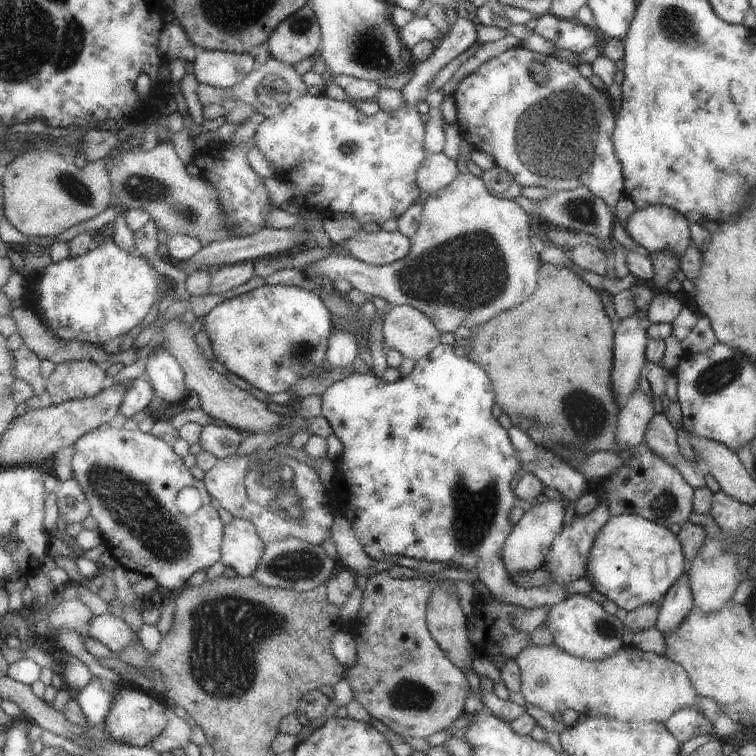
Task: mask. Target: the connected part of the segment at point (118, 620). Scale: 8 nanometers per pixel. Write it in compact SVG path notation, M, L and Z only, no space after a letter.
M111 610L96 615L89 626L89 636L99 640L112 651L118 652L127 646L140 643L140 634L135 632L122 617Z

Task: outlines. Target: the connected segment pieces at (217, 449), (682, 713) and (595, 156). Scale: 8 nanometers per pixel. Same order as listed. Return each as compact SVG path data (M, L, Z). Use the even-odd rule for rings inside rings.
M206 425L201 436L202 450L207 450L221 459L238 452L246 436L240 430L228 426Z
M700 706L677 710L664 726L682 743L698 736L713 736L713 724L700 712Z
M522 44L515 48L510 48L498 56L490 58L490 60L480 65L474 72L468 74L458 84L457 90L453 94L456 112L457 112L457 126L460 130L460 135L470 146L474 149L484 150L484 152L491 154L496 161L496 164L503 168L506 172L514 177L514 180L521 186L540 186L540 188L547 188L549 190L573 189L577 186L585 186L589 188L594 196L601 198L610 208L615 208L616 203L623 195L623 174L622 167L619 160L616 158L614 152L614 143L612 142L612 133L615 127L615 116L611 106L611 101L607 93L596 89L589 79L582 77L578 71L578 66L572 65L553 55L541 54L522 47ZM529 62L541 62L549 72L548 78L541 83L535 83L529 71Z

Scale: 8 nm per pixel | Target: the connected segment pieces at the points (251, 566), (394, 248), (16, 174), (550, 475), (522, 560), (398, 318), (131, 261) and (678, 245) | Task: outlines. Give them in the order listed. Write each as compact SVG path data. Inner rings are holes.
M234 517L225 526L222 562L239 575L253 577L262 562L267 542L259 535L259 529L251 520Z
M360 229L350 240L341 243L354 255L369 265L387 265L404 258L410 250L411 240L400 231L387 232L383 229L375 234Z
M51 149L18 154L1 174L5 216L27 236L60 236L64 230L90 220L114 204L113 180L105 159L83 168L70 157Z
M511 427L507 431L520 459L521 468L536 475L544 487L558 490L569 501L578 501L582 495L588 493L589 480L558 454L538 446L518 427Z
M550 499L544 503L534 503L530 510L526 511L518 523L513 526L502 549L502 560L510 575L518 572L534 572L545 564L549 546L554 542L558 533L562 530L562 519L565 509L560 501Z
M394 305L383 319L382 332L385 348L397 350L415 361L423 359L441 343L441 332L423 312L410 305Z
M109 238L84 256L70 256L59 263L52 262L39 276L36 295L30 299L36 300L36 314L58 338L102 345L116 336L125 337L131 334L144 322L152 308L175 288L174 278L160 274L146 257L128 253L113 238Z
M650 205L636 209L627 218L624 227L632 240L651 254L667 250L682 258L693 242L688 219L667 206Z

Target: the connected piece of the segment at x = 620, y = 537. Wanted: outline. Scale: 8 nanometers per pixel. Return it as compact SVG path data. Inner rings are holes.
M624 513L611 515L596 535L588 555L586 578L593 584L596 592L630 612L643 604L660 604L668 589L680 578L680 575L683 575L685 570L683 548L678 537L670 529L643 516Z

